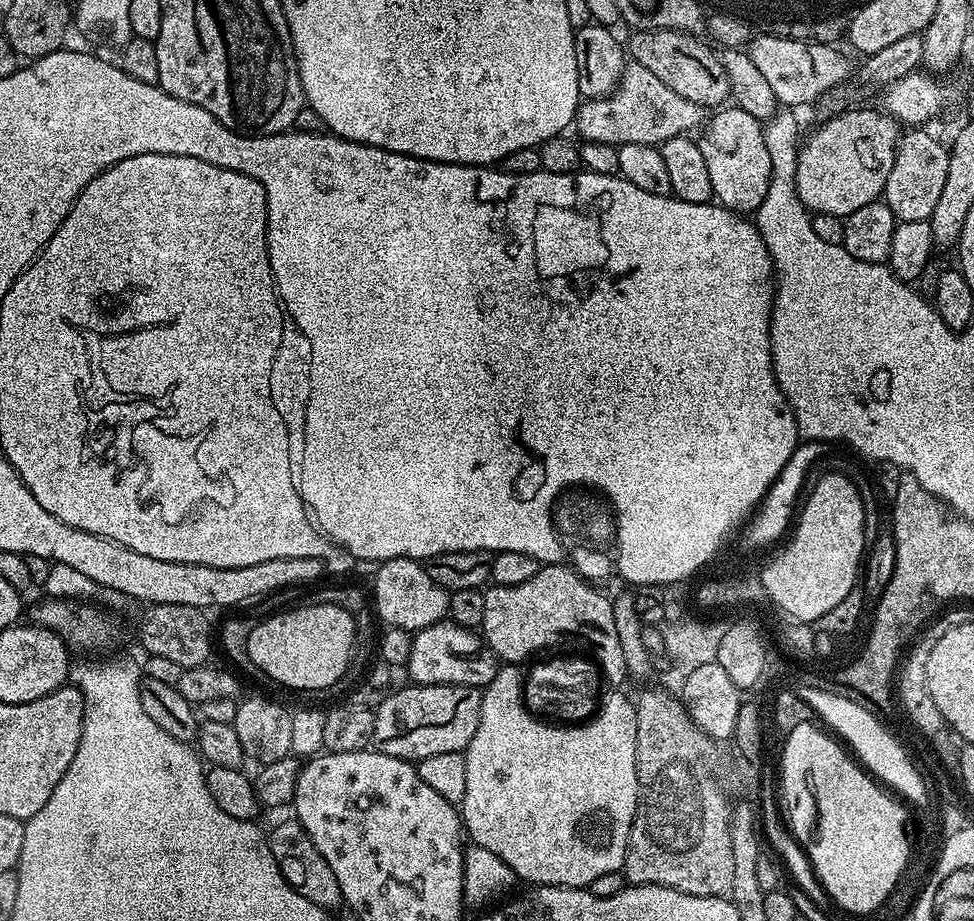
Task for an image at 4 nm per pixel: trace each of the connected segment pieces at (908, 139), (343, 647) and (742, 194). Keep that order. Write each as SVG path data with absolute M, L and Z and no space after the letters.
M908 130L899 137L896 142L896 157L894 166L890 166L890 178L886 178L884 203L890 206L890 210L896 215L897 221L918 222L919 220L931 220L934 214L934 206L938 206L938 198L942 189L946 186L946 170L950 170L950 158L948 157L949 145L944 144L936 136L924 132L928 130Z
M313 602L268 616L261 624L253 623L248 639L251 667L288 688L301 688L304 692L334 687L352 660L352 647L356 644L356 624L352 616L349 609L336 604Z
M735 106L721 107L716 114L707 121L704 137L698 140L702 158L706 158L706 170L710 170L713 197L734 213L755 213L770 186L770 154L766 151L761 121Z

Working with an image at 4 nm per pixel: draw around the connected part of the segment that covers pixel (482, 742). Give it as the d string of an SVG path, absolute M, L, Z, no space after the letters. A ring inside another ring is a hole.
M514 664L497 667L494 678L483 689L480 697L480 717L478 730L474 730L474 738L464 749L466 758L466 794L462 801L462 824L466 836L475 847L490 850L490 854L498 854L506 866L510 866L513 877L529 880L532 886L555 886L557 888L588 888L594 878L611 871L621 871L628 853L628 839L632 833L632 823L636 817L636 803L640 801L640 787L636 773L636 705L620 693L612 693L603 697L595 716L587 722L575 726L557 726L545 722L529 712L524 705L524 676L521 669Z

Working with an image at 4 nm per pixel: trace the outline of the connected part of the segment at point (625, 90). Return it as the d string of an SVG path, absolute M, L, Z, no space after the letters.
M628 62L625 63L620 85L610 95L581 103L576 112L574 128L592 144L659 146L665 140L691 133L691 128L699 129L705 120L706 110L701 104L682 98L682 94L674 94L674 90L670 90L670 86L666 86L666 82L659 80L652 71L646 70L646 66Z

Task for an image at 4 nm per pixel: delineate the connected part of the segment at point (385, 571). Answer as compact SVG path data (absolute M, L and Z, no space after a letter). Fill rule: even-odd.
M394 558L383 561L377 568L380 569L376 572L372 592L376 595L376 612L385 620L383 623L387 627L415 634L426 626L441 623L448 616L450 593L426 574L421 561Z

